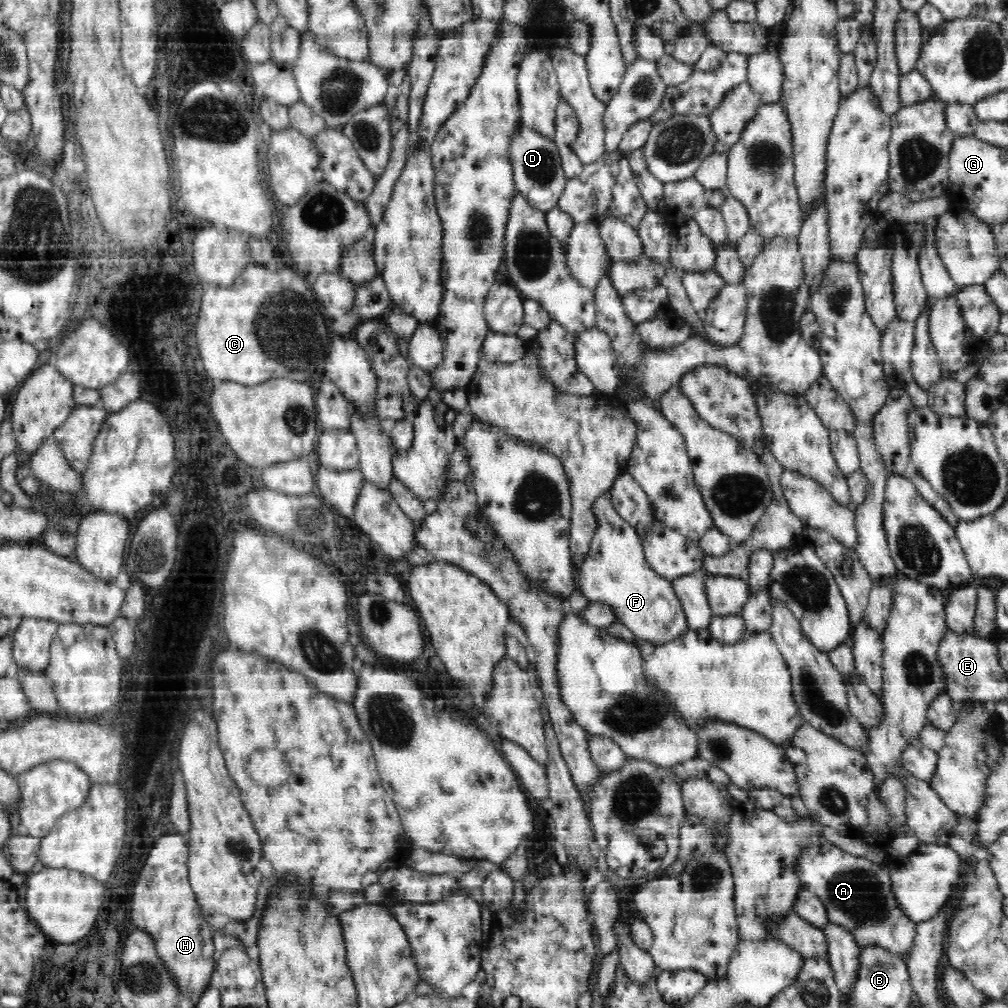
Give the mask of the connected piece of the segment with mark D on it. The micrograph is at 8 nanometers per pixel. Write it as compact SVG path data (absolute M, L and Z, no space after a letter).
M526 126L517 127L509 139L508 160L512 163L512 178L518 195L522 195L535 209L548 212L558 204L569 179L563 171L557 144L547 135L538 134Z

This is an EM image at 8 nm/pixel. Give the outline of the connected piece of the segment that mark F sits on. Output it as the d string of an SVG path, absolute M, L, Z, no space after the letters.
M608 493L595 500L593 513L598 521L598 528L591 540L590 550L584 556L584 562L580 567L579 592L582 592L589 601L608 605L616 613L617 620L632 631L635 642L644 640L660 645L682 636L689 626L681 602L674 592L672 581L652 571L652 568L645 562L644 545L636 529L614 509Z

